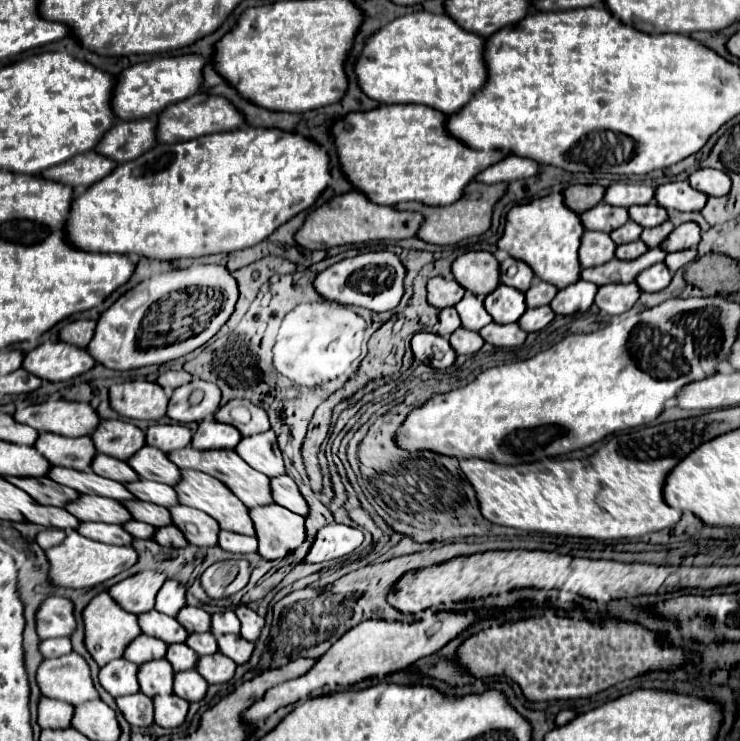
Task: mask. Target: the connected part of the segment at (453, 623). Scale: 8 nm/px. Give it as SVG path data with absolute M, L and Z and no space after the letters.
M481 609L479 613L441 611L441 613L429 613L427 617L423 617L421 621L415 621L411 625L407 621L393 621L393 623L365 621L365 623L359 623L357 627L347 631L337 643L333 643L329 647L329 651L323 653L305 675L269 689L267 695L255 703L255 707L249 707L245 713L241 713L241 719L247 725L249 723L259 725L277 709L291 705L291 703L297 703L301 699L307 699L317 689L325 689L325 687L337 689L337 687L345 687L345 685L355 685L355 683L369 679L369 677L385 677L389 673L401 671L405 667L409 667L411 663L415 663L417 659L427 657L427 655L435 653L437 649L441 649L445 643L449 643L453 637L457 637L457 633L461 633L475 619L479 619L481 615L487 615L487 613L489 613L487 609Z

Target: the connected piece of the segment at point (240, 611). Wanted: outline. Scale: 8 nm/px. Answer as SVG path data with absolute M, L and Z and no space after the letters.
M239 605L239 607L235 607L233 609L235 611L235 615L239 617L239 621L241 621L241 631L239 631L239 635L243 637L243 639L247 639L247 641L255 641L257 637L259 637L259 633L261 633L261 627L263 627L263 617L259 617L253 609L249 609L249 607L245 607L245 605Z

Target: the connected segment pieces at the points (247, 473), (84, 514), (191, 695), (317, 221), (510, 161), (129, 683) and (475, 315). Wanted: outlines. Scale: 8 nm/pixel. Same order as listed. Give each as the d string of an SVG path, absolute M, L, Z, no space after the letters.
M183 447L177 451L169 451L167 453L169 461L177 463L179 469L197 469L203 471L215 479L219 479L223 485L227 485L239 499L241 503L245 503L249 509L251 507L259 507L259 505L269 505L273 503L271 495L269 495L269 477L261 475L257 471L253 471L247 463L243 463L243 459L231 451L231 449L217 449L217 451L197 451L193 447Z
M79 495L79 499L69 501L65 509L75 515L79 521L103 521L123 525L129 521L129 513L119 501L99 497L99 495Z
M181 671L173 677L173 693L185 701L199 701L207 693L207 683L197 671Z
M349 191L343 195L335 195L325 205L311 211L295 233L295 243L303 249L331 249L339 245L351 243L367 243L367 241L383 241L383 239L407 239L415 237L417 227L421 227L421 215L413 211L395 211L393 207L381 207L369 203L365 195L359 191Z
M507 155L501 161L497 161L495 165L489 165L481 173L477 173L475 181L485 183L485 185L511 183L511 181L517 181L517 179L533 177L537 171L539 171L537 163L533 163L529 159L517 159L517 157Z
M113 659L99 669L99 683L113 697L133 695L139 691L137 665L125 659Z
M465 293L465 297L455 305L459 317L461 317L461 327L471 329L471 331L479 331L479 327L489 325L493 319L491 315L485 311L483 301L473 295L473 293Z

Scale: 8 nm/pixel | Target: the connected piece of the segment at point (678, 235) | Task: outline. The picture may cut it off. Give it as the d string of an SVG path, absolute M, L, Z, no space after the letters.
M683 223L679 227L675 227L669 237L659 245L663 251L673 253L673 251L681 251L681 249L689 249L689 247L697 247L697 243L701 241L701 229L697 223Z

